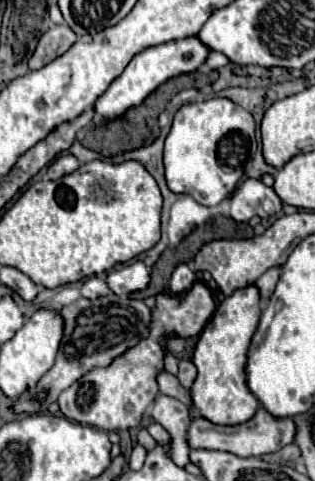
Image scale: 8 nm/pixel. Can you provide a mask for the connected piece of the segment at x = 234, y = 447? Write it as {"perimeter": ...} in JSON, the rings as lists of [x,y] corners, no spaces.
{"perimeter":[[[262,406],[258,408],[256,416],[248,420],[246,424],[238,426],[216,426],[210,424],[208,420],[194,418],[188,430],[188,444],[190,448],[204,448],[204,450],[220,450],[220,452],[230,452],[240,458],[250,458],[250,456],[262,456],[270,452],[278,452],[280,448],[292,444],[296,438],[296,424],[292,418],[286,420],[274,420]]]}

